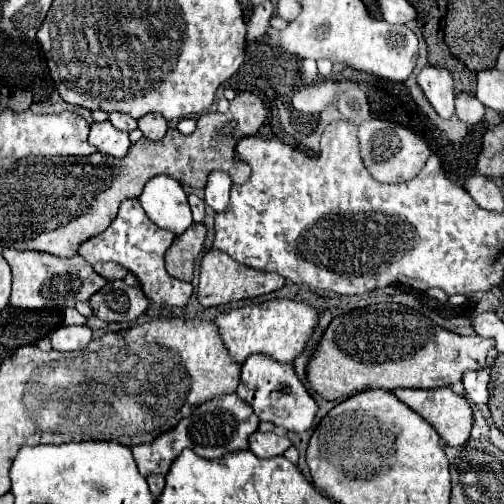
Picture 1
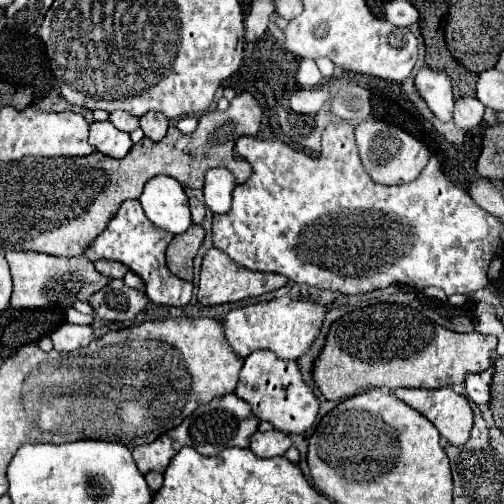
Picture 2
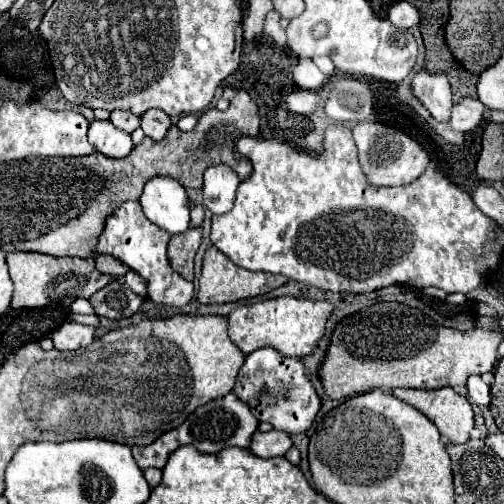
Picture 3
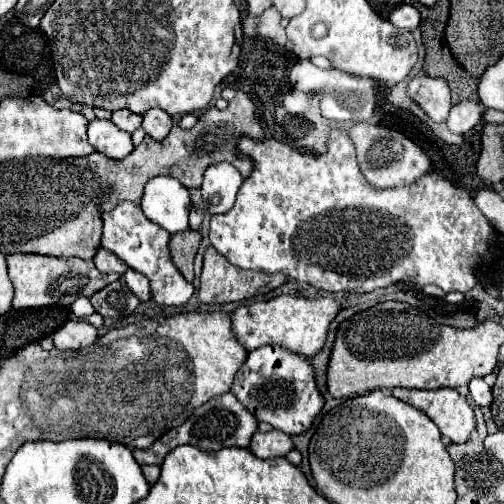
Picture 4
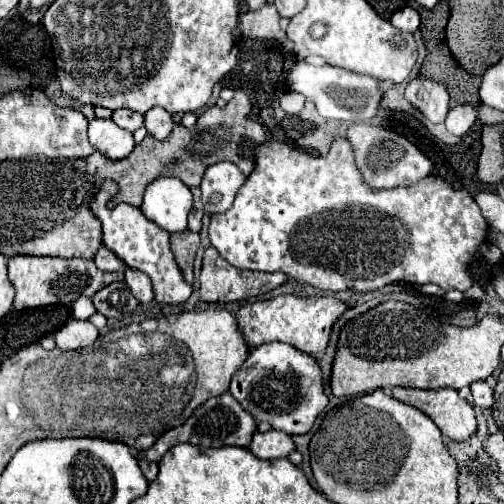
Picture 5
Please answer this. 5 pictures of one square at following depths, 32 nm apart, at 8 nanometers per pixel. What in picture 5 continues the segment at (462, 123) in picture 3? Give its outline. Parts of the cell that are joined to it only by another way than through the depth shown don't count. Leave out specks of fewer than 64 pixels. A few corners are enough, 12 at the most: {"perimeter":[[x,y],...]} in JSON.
{"perimeter":[[456,106],[446,130],[464,136],[476,122],[476,106]]}

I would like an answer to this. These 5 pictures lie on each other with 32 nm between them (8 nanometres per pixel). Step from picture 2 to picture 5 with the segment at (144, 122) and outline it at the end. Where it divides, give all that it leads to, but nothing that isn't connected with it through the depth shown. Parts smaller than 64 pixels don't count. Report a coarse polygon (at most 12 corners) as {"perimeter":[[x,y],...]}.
{"perimeter":[[156,106],[144,114],[144,126],[156,140],[164,140],[174,118]]}

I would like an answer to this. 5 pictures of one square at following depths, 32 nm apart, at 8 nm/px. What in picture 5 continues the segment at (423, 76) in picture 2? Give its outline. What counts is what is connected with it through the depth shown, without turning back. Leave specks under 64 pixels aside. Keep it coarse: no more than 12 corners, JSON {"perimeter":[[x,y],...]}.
{"perimeter":[[414,78],[404,98],[430,122],[444,122],[448,90],[440,82]]}

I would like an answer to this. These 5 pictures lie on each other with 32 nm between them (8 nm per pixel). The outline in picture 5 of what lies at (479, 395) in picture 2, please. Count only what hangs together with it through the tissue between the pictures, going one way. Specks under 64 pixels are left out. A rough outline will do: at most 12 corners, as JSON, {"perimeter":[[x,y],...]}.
{"perimeter":[[482,380],[474,382],[472,396],[480,408],[494,404],[492,386]]}

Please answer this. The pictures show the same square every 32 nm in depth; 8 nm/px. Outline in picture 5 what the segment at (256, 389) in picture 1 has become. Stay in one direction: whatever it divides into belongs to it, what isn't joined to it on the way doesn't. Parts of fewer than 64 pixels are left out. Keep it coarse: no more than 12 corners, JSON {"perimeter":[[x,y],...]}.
{"perimeter":[[254,348],[230,394],[256,422],[296,436],[328,404],[318,358]]}

